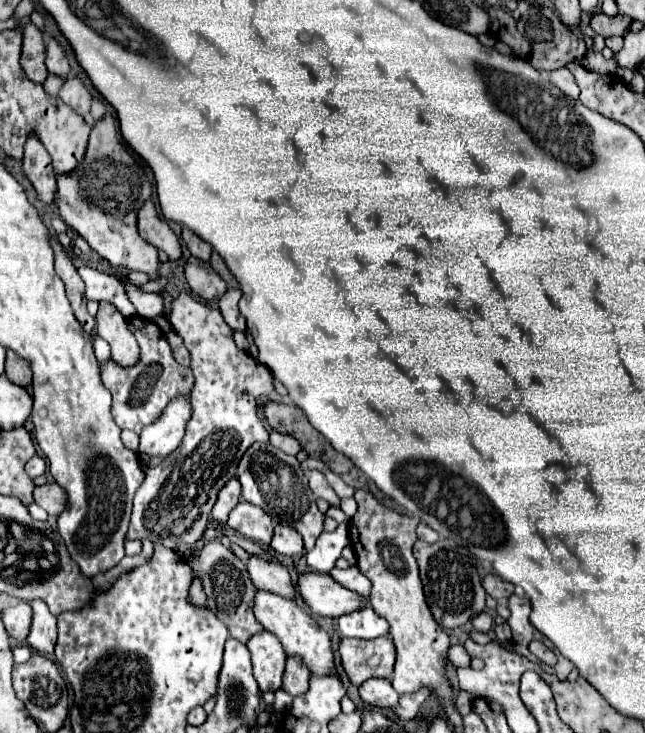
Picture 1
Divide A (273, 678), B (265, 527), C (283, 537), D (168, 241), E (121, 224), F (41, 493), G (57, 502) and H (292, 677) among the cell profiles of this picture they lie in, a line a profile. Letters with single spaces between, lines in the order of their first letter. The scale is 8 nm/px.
A
B
C
D
E
F G
H

